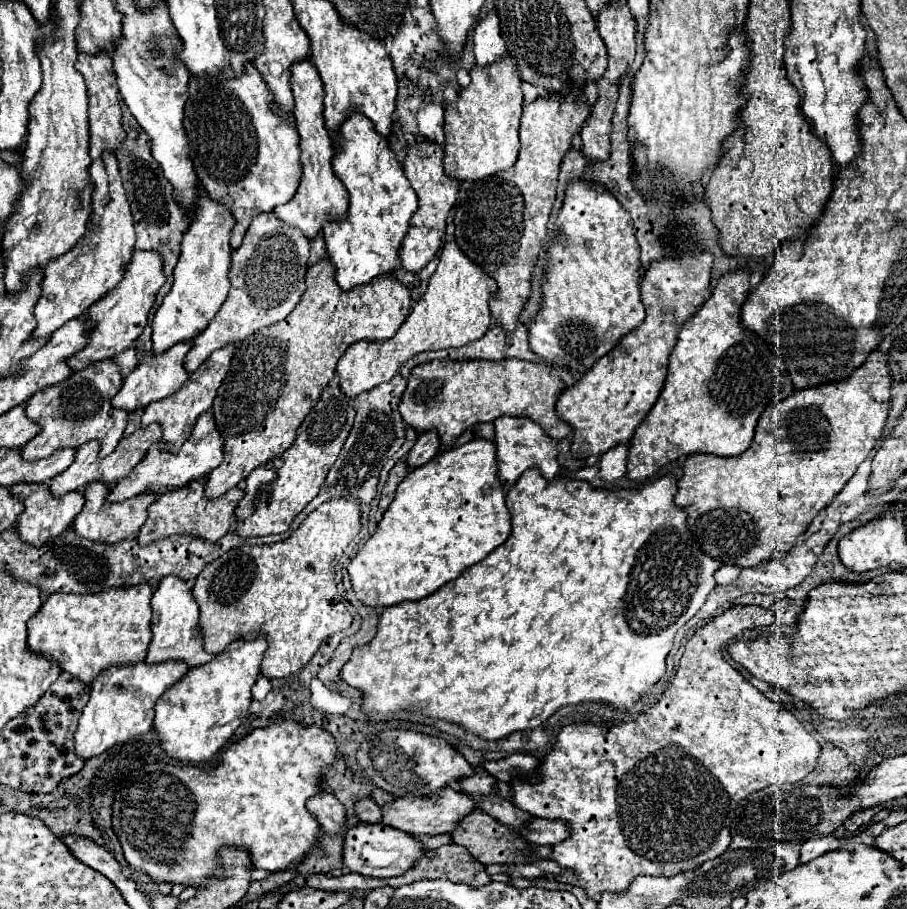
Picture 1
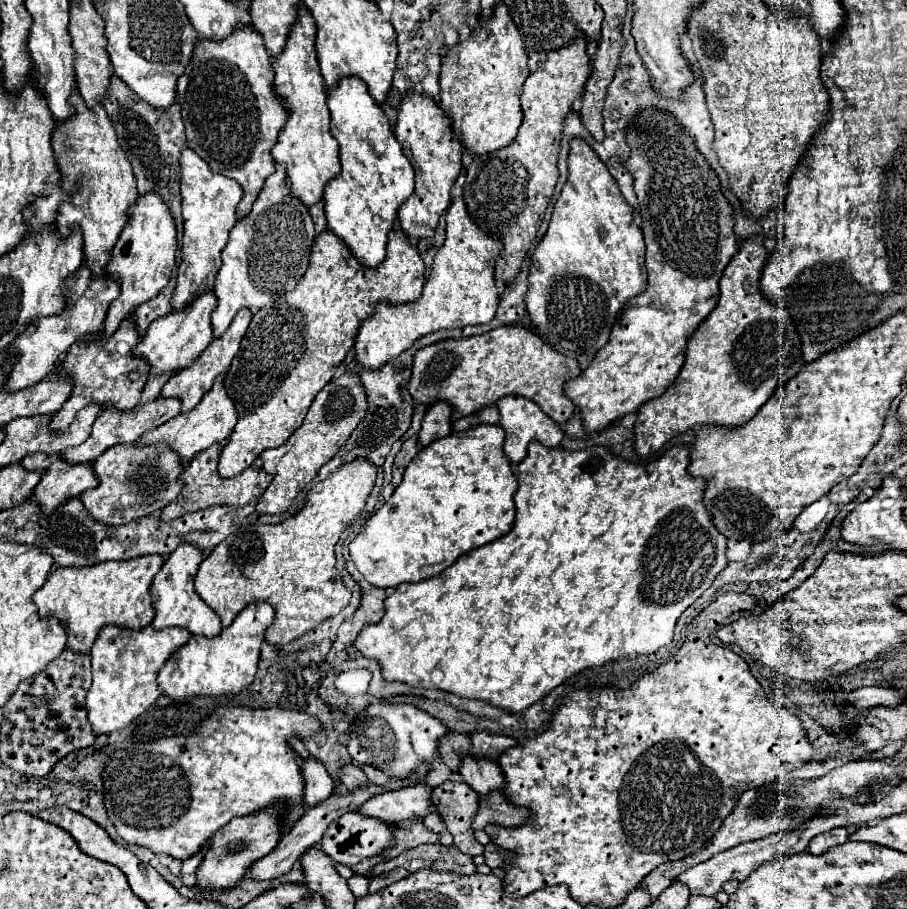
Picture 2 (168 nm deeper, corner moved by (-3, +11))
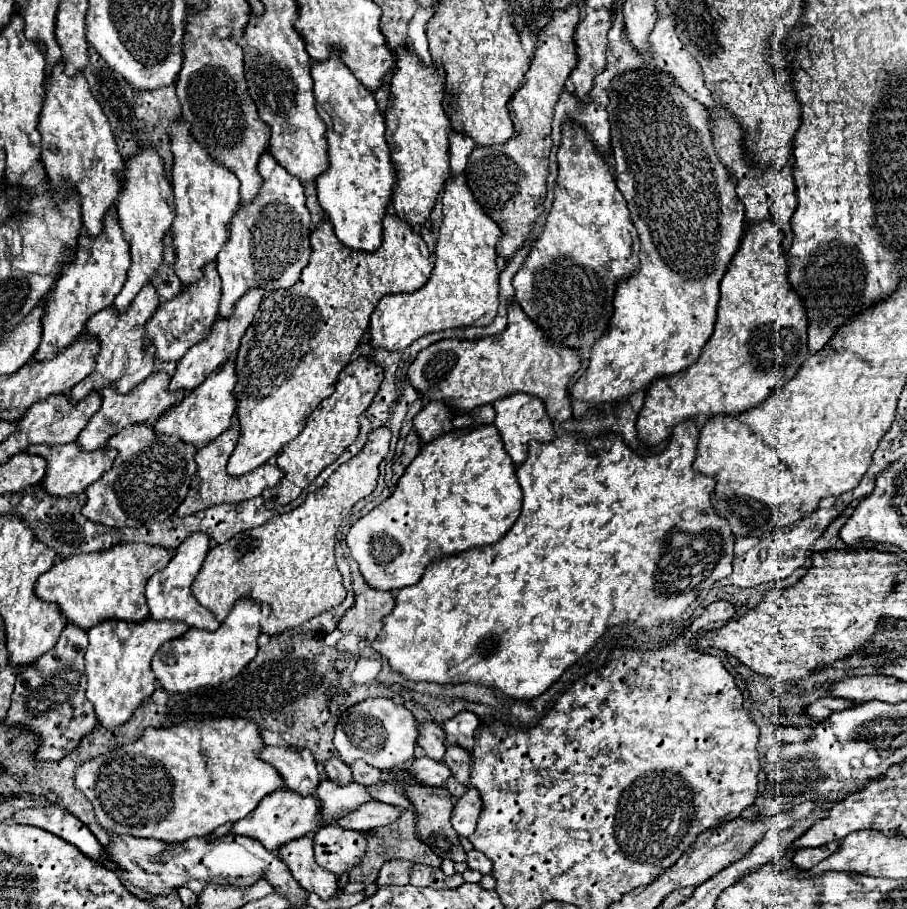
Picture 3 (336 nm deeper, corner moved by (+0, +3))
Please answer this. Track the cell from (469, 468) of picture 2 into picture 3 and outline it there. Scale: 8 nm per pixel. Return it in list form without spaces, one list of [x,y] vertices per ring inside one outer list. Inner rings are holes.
[[[494,425],[454,429],[422,445],[422,451],[400,477],[394,493],[350,527],[346,545],[370,587],[378,591],[394,591],[416,583],[424,569],[438,559],[464,553],[472,547],[498,543],[516,523],[520,505],[522,489],[516,481],[516,467],[504,449],[498,429]]]

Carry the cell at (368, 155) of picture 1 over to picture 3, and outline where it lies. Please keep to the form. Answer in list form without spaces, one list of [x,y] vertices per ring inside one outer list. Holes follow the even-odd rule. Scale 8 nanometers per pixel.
[[[332,53],[328,61],[312,65],[312,79],[316,109],[328,127],[326,139],[330,157],[330,169],[316,179],[318,201],[326,219],[332,223],[336,237],[346,247],[372,253],[382,245],[382,221],[398,181],[384,139],[384,115],[380,113],[374,95],[360,85],[336,53]]]

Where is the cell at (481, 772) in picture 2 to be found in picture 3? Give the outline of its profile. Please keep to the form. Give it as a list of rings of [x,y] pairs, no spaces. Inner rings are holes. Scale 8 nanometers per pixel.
[[[450,745],[444,757],[444,763],[452,771],[452,775],[462,783],[464,787],[470,787],[470,771],[472,771],[472,755],[462,751],[458,745]]]

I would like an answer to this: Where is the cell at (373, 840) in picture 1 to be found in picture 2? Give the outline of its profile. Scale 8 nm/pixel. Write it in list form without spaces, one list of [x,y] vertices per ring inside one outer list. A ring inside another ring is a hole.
[[[353,811],[353,813],[345,813],[341,819],[333,821],[333,825],[329,825],[329,829],[325,831],[325,837],[321,839],[321,849],[333,861],[351,867],[365,857],[373,857],[373,855],[383,853],[391,845],[391,841],[393,841],[393,835],[389,831],[389,825],[385,825],[379,819],[363,817],[357,811]]]

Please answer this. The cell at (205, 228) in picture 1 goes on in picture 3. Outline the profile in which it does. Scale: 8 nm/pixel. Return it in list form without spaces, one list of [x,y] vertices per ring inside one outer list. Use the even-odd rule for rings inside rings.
[[[176,121],[170,127],[172,137],[172,153],[174,153],[174,169],[172,169],[172,187],[174,187],[174,203],[176,217],[170,227],[174,235],[176,247],[176,275],[182,285],[192,285],[202,279],[202,269],[216,261],[218,251],[226,245],[230,237],[230,223],[234,213],[240,207],[240,181],[232,171],[214,163],[210,155],[194,141],[190,135],[190,127],[184,121]]]

